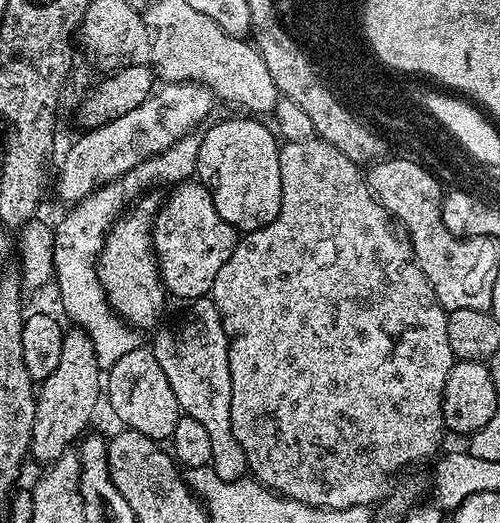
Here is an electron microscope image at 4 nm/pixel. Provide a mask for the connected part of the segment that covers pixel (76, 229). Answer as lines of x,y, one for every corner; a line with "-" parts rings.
200,136
181,137
170,146
168,155
154,155
144,162
143,168
138,167
132,173
125,174
123,181
124,184
126,183
126,190
121,183
110,183
94,189
93,193
84,201
74,204
70,208
73,210
52,230
51,269
55,277
57,273
57,289
61,292
61,305
65,308
66,315
73,320
74,326
80,327
89,337
97,337
97,345
101,345
101,353
105,353
105,349
109,349
109,341
105,341
105,337
109,337
109,333
113,333
113,329
117,329
117,333
121,333
121,328
125,325
124,321
117,325
117,322
121,320
120,317
113,321
113,316
117,312
110,305
101,305
101,296
105,294
105,289
101,286
101,280
97,274
97,258
100,257
101,249
105,245
105,236
109,234
113,222
126,208
127,202
130,200
129,193
137,195
144,190
141,188
145,185
145,173
149,177
158,173
161,177
177,177
173,179
192,178
197,171
196,157
199,155
200,146

